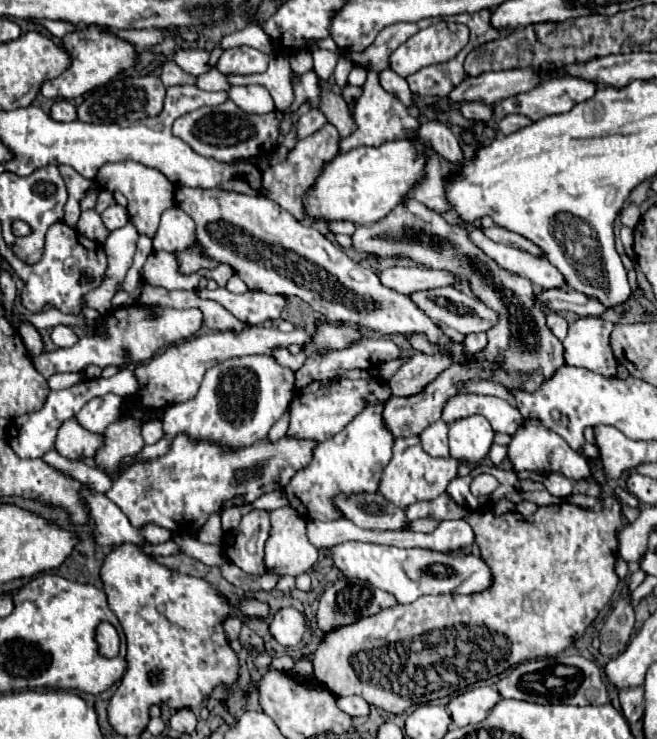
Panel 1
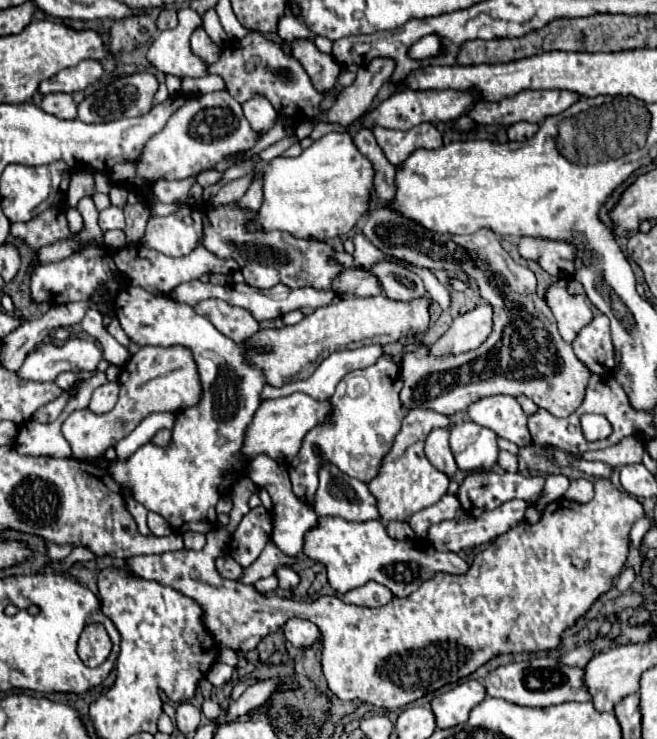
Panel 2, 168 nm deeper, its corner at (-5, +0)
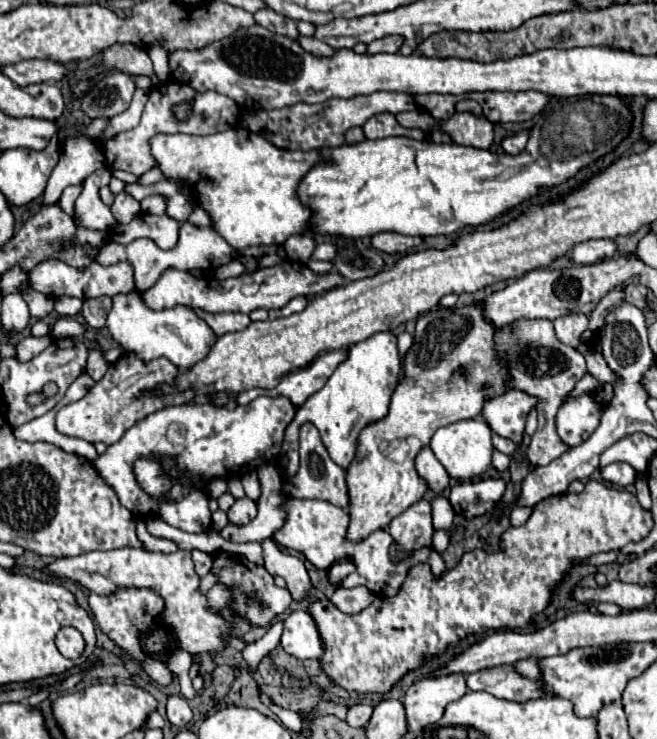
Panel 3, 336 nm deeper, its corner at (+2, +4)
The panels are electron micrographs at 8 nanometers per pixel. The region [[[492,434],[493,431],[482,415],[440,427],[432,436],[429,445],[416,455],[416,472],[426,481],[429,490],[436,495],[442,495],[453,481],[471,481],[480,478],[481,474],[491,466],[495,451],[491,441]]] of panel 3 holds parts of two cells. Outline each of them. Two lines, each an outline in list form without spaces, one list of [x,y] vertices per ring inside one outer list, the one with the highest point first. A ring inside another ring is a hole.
[[[481,415],[470,420],[452,422],[452,424],[438,428],[432,436],[429,446],[452,481],[471,481],[480,478],[481,474],[491,466],[495,451],[491,441],[492,434],[493,431]]]
[[[429,445],[422,448],[416,455],[415,467],[420,478],[426,481],[429,490],[435,492],[436,495],[442,495],[442,492],[453,484],[448,472],[440,464],[438,458],[434,456],[434,452],[432,452]]]

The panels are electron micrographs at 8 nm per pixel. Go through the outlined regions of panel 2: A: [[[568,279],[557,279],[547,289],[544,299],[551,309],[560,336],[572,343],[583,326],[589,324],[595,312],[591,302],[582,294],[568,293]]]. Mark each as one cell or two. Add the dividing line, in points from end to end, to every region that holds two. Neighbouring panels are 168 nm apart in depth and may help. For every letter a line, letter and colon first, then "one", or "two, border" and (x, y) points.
A: one

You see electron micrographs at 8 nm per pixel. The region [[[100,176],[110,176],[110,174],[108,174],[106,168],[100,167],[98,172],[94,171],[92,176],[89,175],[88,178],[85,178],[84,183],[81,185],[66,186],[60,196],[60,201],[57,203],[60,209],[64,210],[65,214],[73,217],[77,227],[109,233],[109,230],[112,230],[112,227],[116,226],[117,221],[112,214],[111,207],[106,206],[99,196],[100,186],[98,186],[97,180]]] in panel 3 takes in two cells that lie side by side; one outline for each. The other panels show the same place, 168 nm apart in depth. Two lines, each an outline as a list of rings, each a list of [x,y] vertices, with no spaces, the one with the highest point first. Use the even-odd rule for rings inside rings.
[[[100,167],[98,172],[94,171],[92,176],[89,175],[88,178],[85,178],[84,183],[81,184],[82,190],[75,201],[73,219],[77,227],[109,233],[109,230],[112,230],[112,227],[116,226],[117,221],[112,214],[111,207],[106,206],[99,196],[100,186],[98,186],[97,180],[100,176],[110,176],[110,174],[108,174],[106,168]]]
[[[70,185],[64,188],[62,195],[60,196],[60,201],[58,205],[60,209],[64,210],[65,214],[68,214],[71,217],[74,217],[74,205],[76,198],[82,190],[82,185]]]

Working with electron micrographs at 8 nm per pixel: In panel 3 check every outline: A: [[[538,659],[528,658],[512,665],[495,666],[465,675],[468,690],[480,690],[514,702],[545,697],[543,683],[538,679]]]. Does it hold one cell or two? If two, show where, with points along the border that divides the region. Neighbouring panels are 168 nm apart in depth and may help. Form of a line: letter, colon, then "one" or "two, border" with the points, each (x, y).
A: two, border (511, 665), (517, 673), (524, 677), (537, 678)

